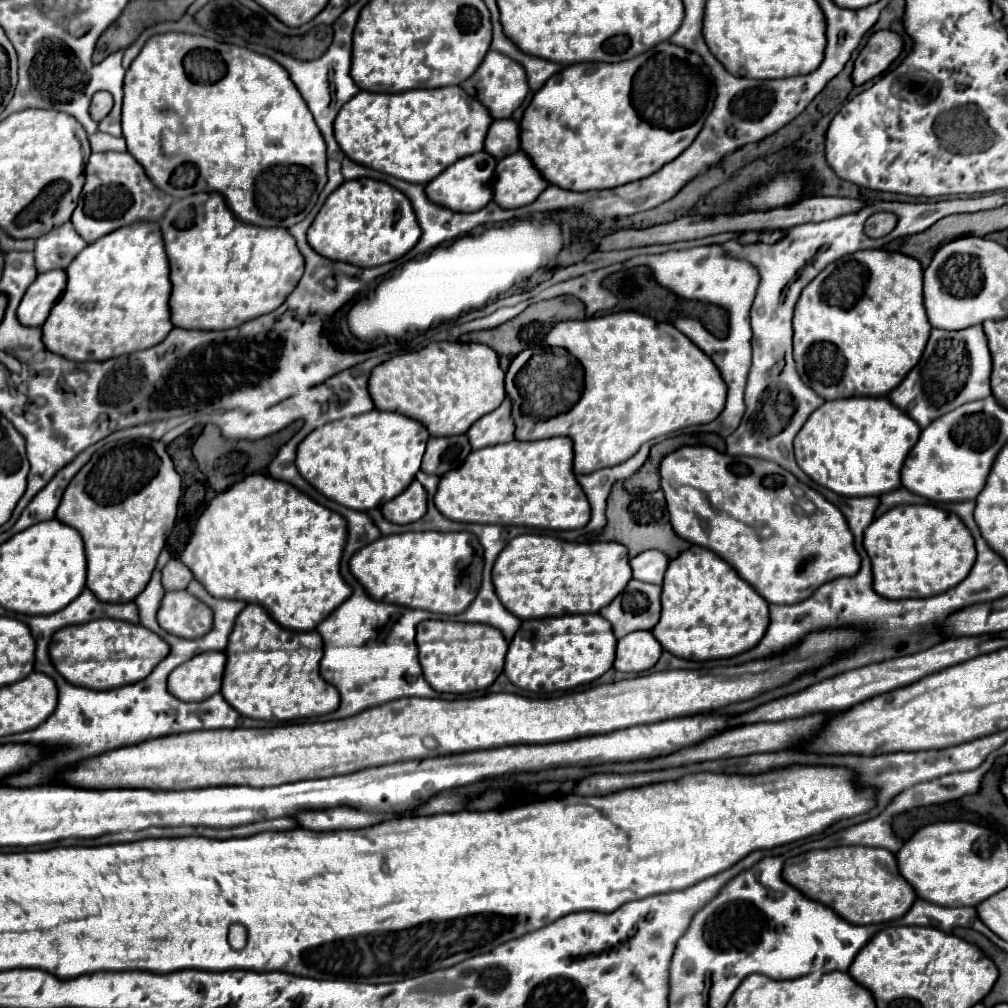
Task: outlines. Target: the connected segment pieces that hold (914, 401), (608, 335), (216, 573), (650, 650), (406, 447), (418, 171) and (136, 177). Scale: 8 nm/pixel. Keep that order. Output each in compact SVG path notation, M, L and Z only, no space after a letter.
M974 325L962 331L932 329L926 351L918 365L906 375L906 379L888 395L888 399L910 415L920 429L926 429L934 419L950 413L952 409L978 401L990 395L990 351L982 325Z
M620 311L620 313L610 313L610 315L582 319L582 321L562 321L558 325L554 325L550 335L544 337L542 347L526 349L512 359L512 363L506 371L506 377L504 377L504 389L506 389L506 397L510 399L510 411L512 411L512 419L516 425L514 439L518 439L518 441L538 441L538 439L548 439L548 437L572 439L572 449L574 449L574 467L572 469L576 475L596 471L598 467L614 467L618 463L624 463L646 441L656 439L660 435L684 429L688 425L710 423L712 419L716 419L718 413L722 413L724 403L726 403L726 385L720 379L720 371L716 369L712 359L706 359L706 355L670 323L660 323L652 317L636 313L636 311Z
M250 475L224 493L216 495L200 515L194 533L180 553L180 561L190 567L194 579L218 599L238 599L258 603L270 617L292 631L314 631L330 611L342 605L352 589L340 577L340 557L346 545L346 521L338 513L322 507L296 487L268 475Z
M634 631L618 641L614 667L624 673L642 673L652 669L660 655L662 647L650 631Z
M368 411L344 417L312 431L296 453L296 469L318 493L354 511L380 507L400 495L420 471L428 431L400 413Z
M458 85L442 87L442 89L412 89L396 95L370 93L360 91L348 103L342 105L336 121L334 121L334 137L348 159L358 165L388 173L398 179L406 179L408 183L430 183L438 177L450 163L466 155L474 155L482 151L486 131L492 123L490 113L482 103L466 95Z
M92 153L86 165L86 185L82 189L78 207L72 215L74 229L86 243L94 243L100 237L134 225L138 221L158 221L174 199L154 187L142 165L130 153Z

